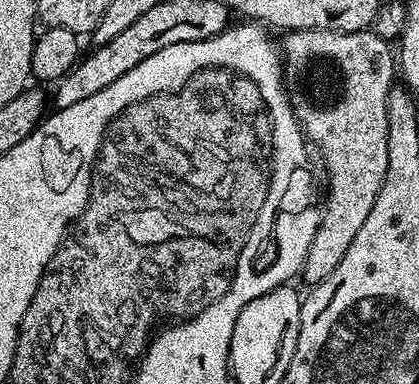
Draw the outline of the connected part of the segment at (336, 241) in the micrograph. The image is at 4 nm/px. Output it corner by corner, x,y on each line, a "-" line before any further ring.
368,28
357,32
333,32
332,30
292,30
281,42
285,51
285,76
291,83
289,90
291,104
295,108
295,118
303,129
303,136
312,147
319,149
323,166
328,170
325,182
325,205
321,210
319,231
303,262
301,278
307,284
324,282
341,264
353,236
361,232
361,224
373,209
373,200
385,184
385,168
389,168
389,112
387,101
391,87
397,82
397,58
390,41
375,34

